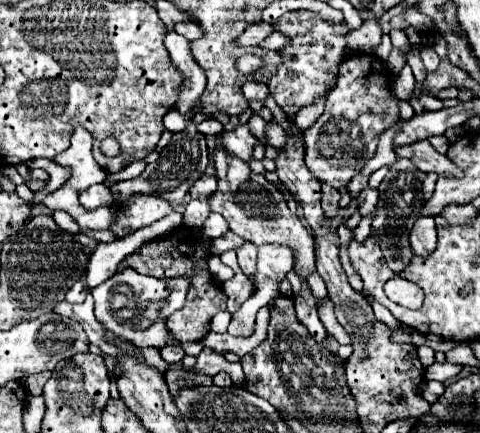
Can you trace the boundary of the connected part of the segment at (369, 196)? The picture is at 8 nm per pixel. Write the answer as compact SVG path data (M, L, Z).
M365 187L359 197L357 197L357 203L359 203L359 209L361 209L361 215L367 215L375 209L377 205L377 199L379 199L379 191L377 189L371 189L371 187Z

